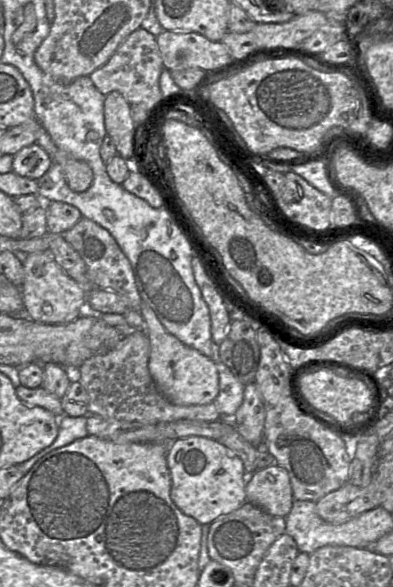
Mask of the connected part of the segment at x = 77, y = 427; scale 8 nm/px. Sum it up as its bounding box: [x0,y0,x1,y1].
[17,415,88,475]

